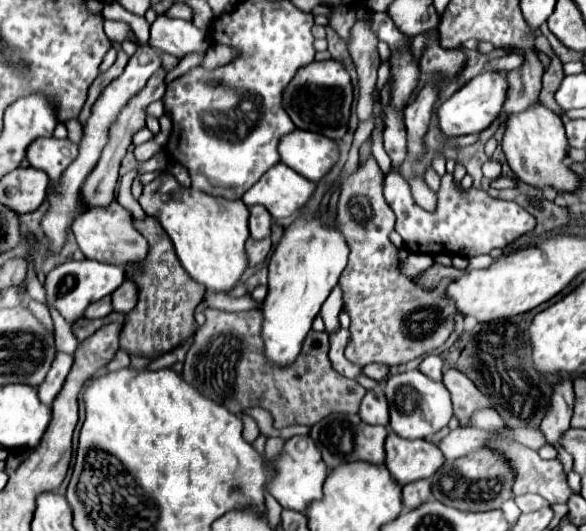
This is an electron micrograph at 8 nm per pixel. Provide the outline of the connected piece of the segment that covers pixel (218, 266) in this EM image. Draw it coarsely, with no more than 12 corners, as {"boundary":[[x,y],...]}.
{"boundary":[[171,173],[143,187],[183,269],[229,293],[249,267],[241,199],[179,189]]}

